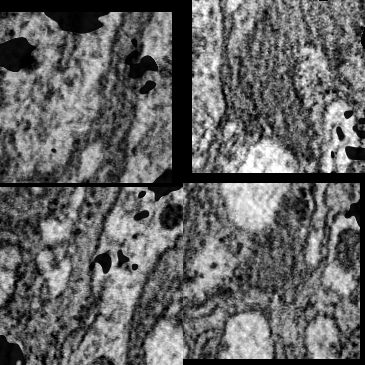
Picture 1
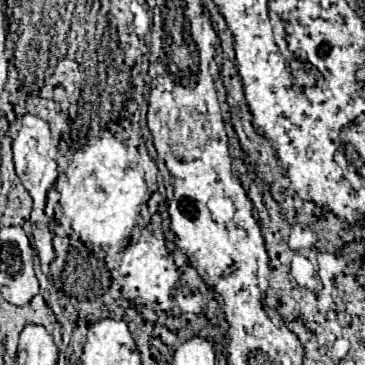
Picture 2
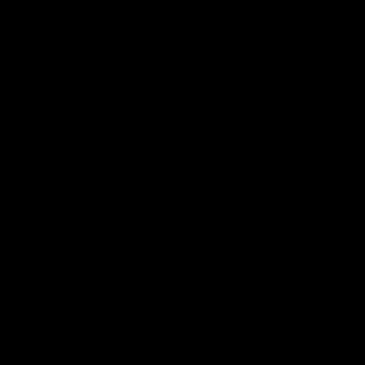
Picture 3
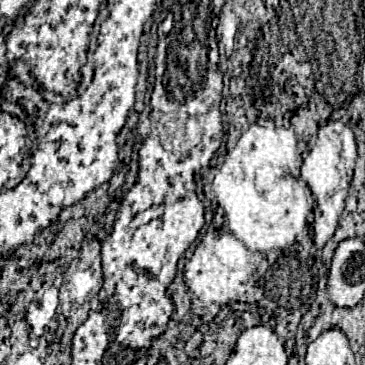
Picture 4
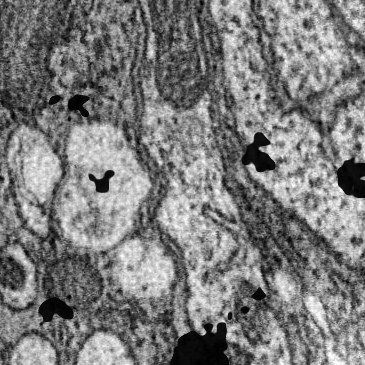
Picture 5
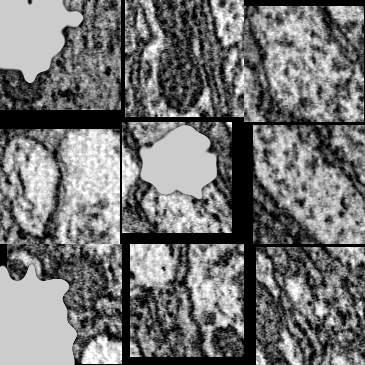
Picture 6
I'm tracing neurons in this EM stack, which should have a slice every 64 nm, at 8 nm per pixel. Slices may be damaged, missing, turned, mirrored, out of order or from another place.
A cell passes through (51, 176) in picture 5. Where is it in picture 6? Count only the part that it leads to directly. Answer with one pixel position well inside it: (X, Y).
(29, 165)

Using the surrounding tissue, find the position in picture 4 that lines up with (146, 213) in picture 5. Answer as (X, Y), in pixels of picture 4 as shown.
(218, 213)

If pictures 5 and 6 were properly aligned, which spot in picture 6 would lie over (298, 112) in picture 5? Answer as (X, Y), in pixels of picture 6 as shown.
(296, 117)

